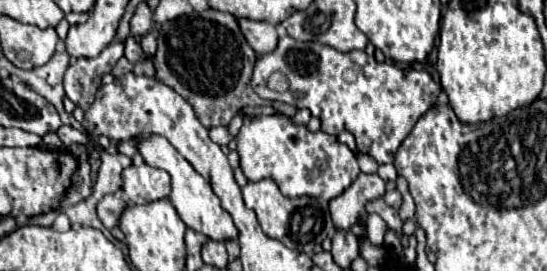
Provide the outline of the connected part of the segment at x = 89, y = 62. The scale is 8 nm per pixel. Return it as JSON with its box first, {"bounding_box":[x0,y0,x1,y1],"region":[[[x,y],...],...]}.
{"bounding_box":[64,42,124,110],"region":[[[112,42],[96,58],[72,60],[64,74],[66,96],[82,110],[88,110],[88,106],[92,106],[96,90],[100,88],[102,76],[114,68],[122,54],[124,46],[120,42]]]}

